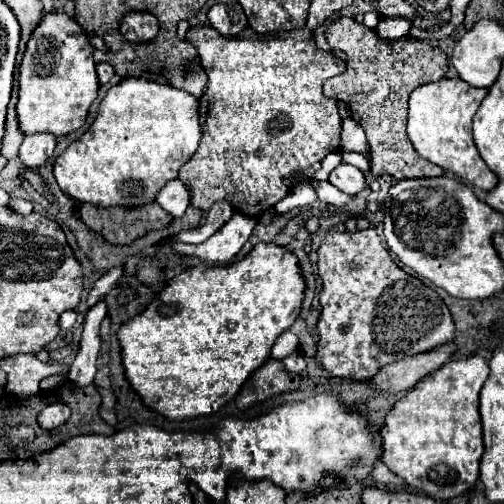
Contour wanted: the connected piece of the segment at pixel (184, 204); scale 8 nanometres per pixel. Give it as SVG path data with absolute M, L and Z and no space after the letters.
M172 180L164 186L164 190L160 190L158 200L156 200L168 214L172 214L174 218L182 216L190 204L190 188L180 180Z

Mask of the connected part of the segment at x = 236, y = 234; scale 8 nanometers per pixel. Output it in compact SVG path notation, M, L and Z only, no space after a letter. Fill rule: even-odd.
M234 212L234 216L220 230L216 230L206 242L202 242L198 246L170 242L168 246L174 248L180 254L190 254L190 256L198 256L198 258L208 260L208 262L226 264L246 244L246 240L250 238L254 226L256 226L256 220L252 216Z

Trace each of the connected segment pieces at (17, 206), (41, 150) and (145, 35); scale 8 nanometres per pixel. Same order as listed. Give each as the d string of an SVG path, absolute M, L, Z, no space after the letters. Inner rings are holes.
M12 198L9 202L9 206L15 212L18 212L19 214L24 214L24 215L30 214L34 208L33 203L20 198Z
M38 132L38 134L30 134L24 138L22 146L20 146L20 160L28 166L28 168L36 168L40 164L44 164L54 148L56 148L56 136L48 134L48 132Z
M132 12L120 20L120 32L124 32L124 38L128 42L148 42L158 34L158 20L154 14Z

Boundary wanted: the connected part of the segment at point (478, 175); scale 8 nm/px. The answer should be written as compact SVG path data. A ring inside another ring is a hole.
M442 78L434 84L420 86L416 92L410 94L408 136L420 156L456 174L464 184L490 192L498 184L498 178L480 158L472 138L472 118L480 108L484 96L484 88L468 86L460 78Z

